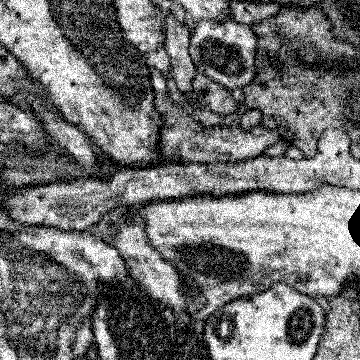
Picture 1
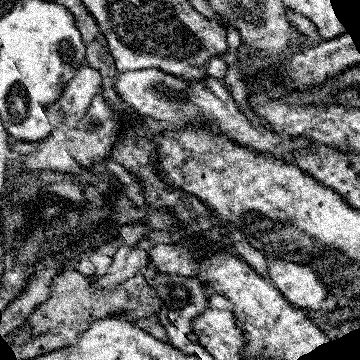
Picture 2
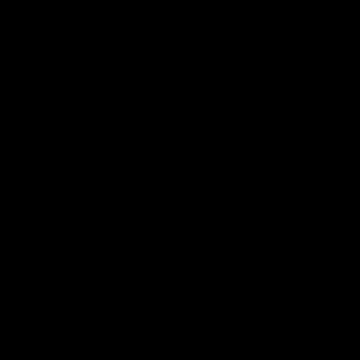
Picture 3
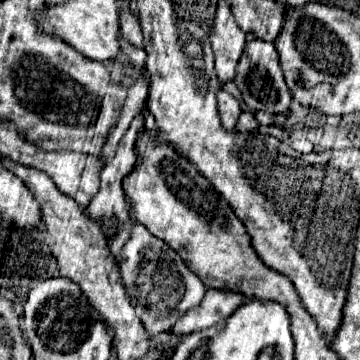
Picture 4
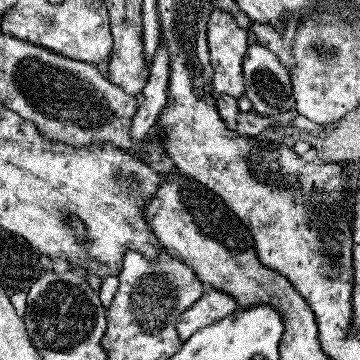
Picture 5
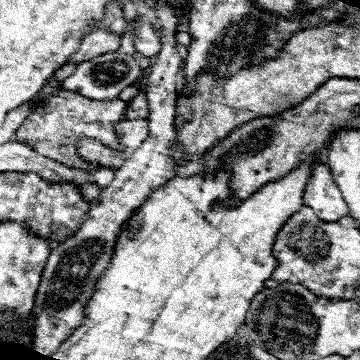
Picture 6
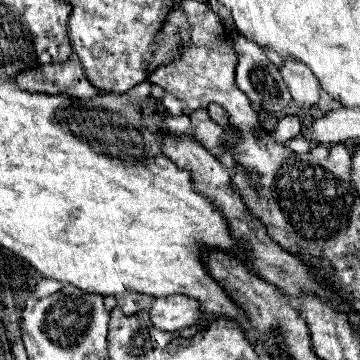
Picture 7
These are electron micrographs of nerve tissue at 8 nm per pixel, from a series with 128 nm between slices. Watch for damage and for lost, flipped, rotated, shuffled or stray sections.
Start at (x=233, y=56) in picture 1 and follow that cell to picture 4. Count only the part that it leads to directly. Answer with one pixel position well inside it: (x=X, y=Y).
(x=261, y=83)

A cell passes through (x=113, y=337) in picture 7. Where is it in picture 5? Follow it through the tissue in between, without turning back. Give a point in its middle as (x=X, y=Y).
(x=141, y=338)

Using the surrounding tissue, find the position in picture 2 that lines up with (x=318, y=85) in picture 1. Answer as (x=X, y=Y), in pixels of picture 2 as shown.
(x=107, y=336)

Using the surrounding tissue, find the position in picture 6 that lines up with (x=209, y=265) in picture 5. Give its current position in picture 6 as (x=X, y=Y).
(x=269, y=168)

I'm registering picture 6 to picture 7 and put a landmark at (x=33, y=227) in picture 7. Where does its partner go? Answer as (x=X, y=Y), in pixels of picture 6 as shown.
(x=184, y=340)

